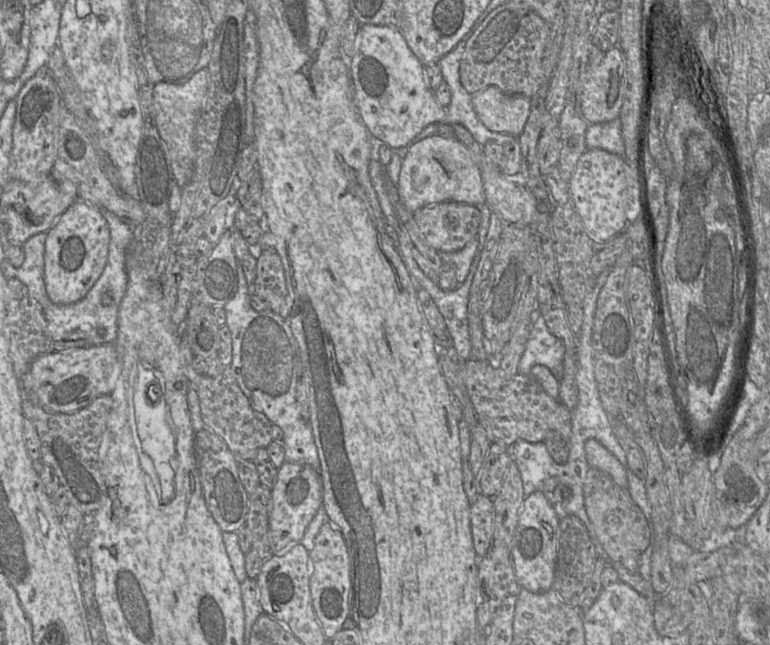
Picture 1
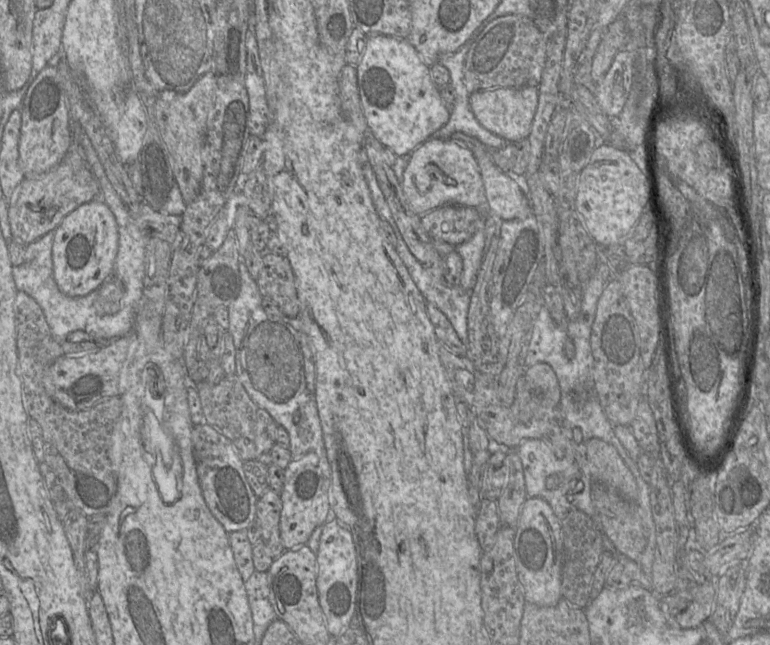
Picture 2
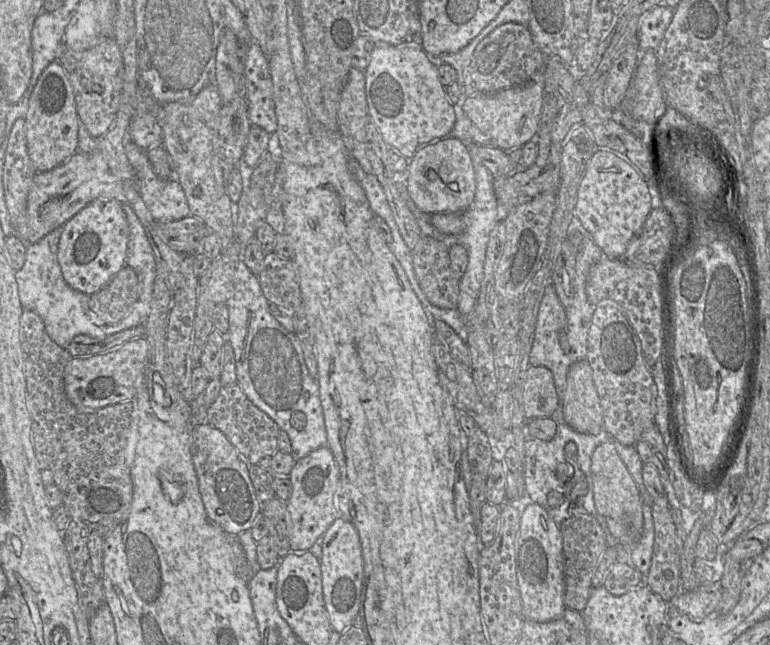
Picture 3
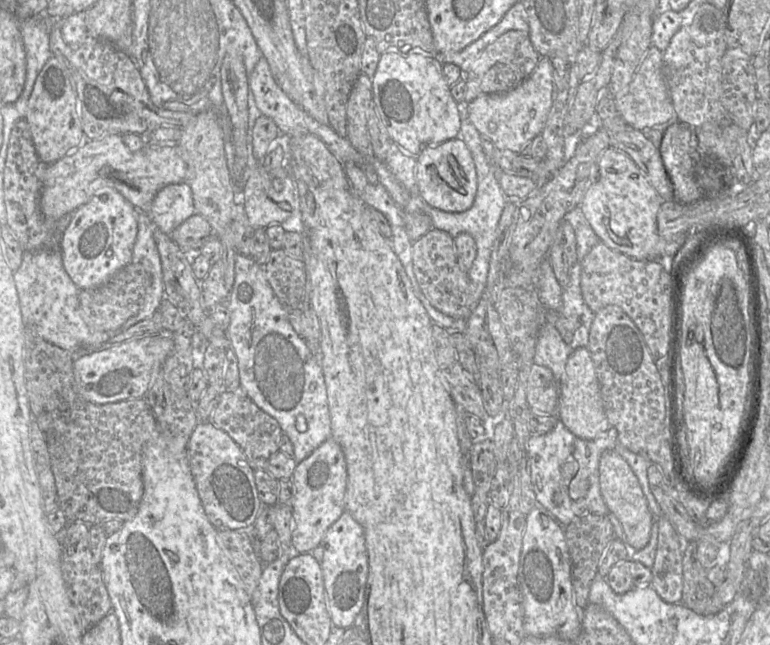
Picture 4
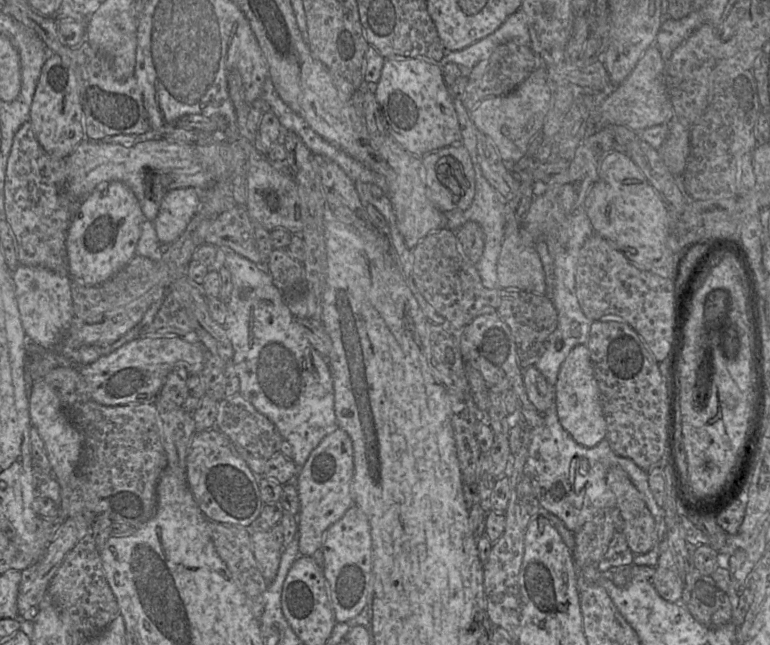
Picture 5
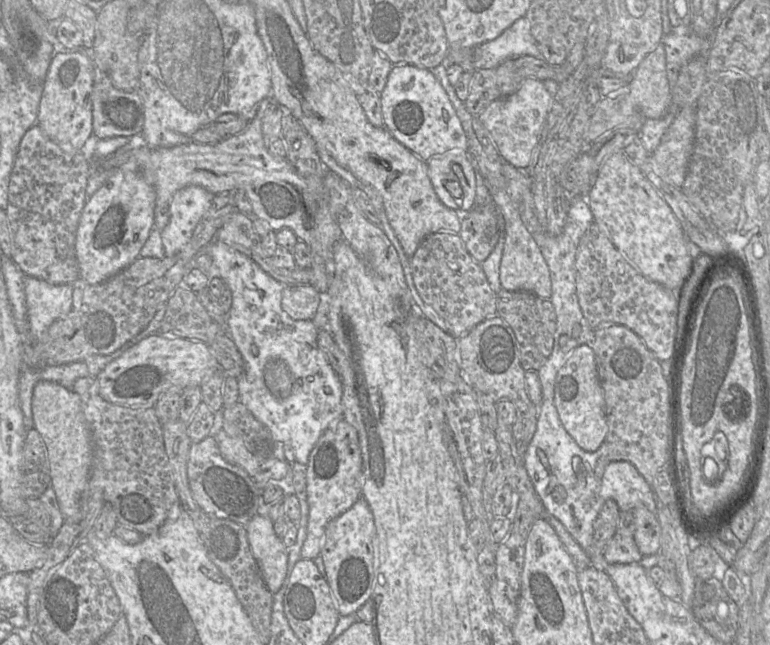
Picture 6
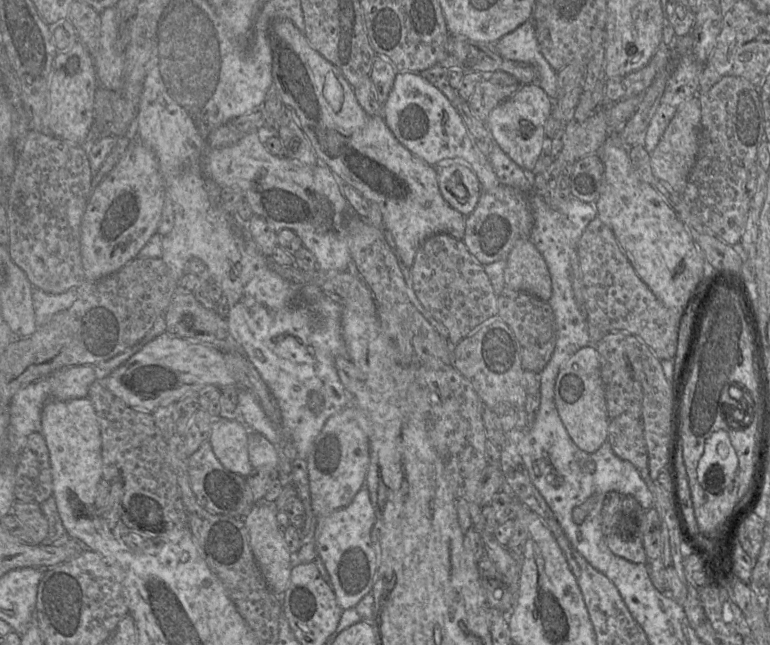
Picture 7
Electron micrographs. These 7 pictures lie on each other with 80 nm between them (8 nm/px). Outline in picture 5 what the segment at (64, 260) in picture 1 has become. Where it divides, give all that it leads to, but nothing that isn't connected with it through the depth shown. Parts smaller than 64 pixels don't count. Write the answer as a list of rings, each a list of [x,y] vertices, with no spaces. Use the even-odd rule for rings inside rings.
[[[114,180],[99,184],[79,206],[69,226],[68,274],[85,286],[98,286],[111,279],[136,255],[146,219],[139,200],[125,183]]]

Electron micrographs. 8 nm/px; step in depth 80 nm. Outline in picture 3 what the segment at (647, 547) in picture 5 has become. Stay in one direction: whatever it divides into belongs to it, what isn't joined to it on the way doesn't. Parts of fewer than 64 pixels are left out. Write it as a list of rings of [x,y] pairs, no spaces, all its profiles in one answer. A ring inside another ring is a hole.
[[[614,442],[600,444],[591,457],[594,503],[598,513],[623,523],[632,542],[640,538],[643,529],[643,502],[633,477],[619,456]]]

